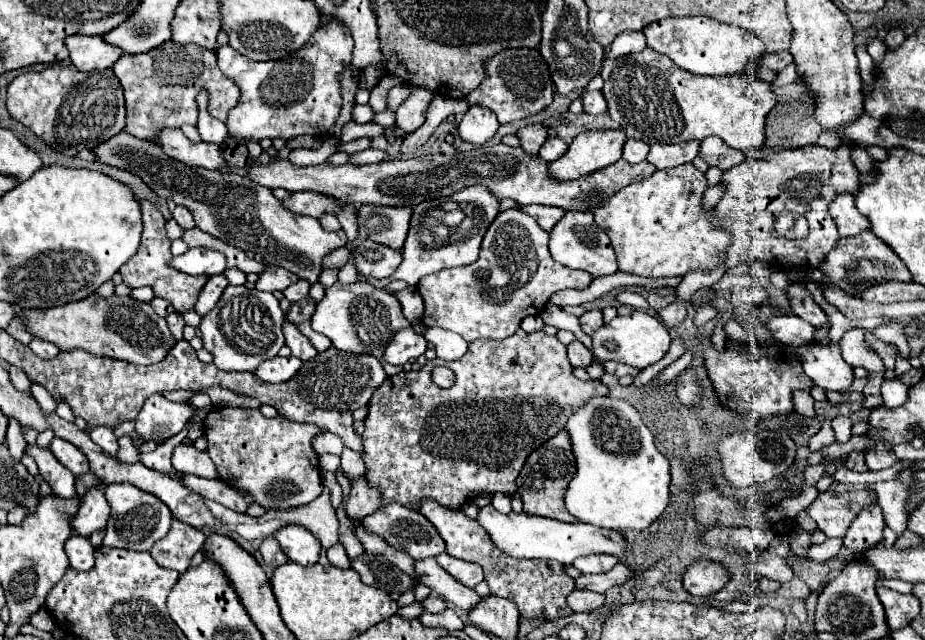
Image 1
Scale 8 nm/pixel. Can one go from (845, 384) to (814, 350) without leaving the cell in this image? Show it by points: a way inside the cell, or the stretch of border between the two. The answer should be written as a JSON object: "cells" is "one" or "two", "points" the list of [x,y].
{"cells":"one","points":[[833,365]]}

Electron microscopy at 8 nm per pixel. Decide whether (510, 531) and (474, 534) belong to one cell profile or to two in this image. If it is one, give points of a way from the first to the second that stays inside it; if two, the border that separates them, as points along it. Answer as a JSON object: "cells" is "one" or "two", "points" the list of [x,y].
{"cells":"two","points":[[477,519],[477,522],[485,529],[493,544],[500,548],[501,552],[504,552],[507,556],[517,558],[518,560],[556,560],[564,565]]}

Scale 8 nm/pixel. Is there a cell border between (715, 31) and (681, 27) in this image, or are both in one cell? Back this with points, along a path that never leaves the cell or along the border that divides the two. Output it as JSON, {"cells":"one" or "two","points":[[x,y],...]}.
{"cells":"one","points":[[698,30]]}

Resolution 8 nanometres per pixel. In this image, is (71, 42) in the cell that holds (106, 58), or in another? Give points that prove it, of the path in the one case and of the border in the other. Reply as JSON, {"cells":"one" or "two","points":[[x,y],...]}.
{"cells":"one","points":[[89,41]]}

